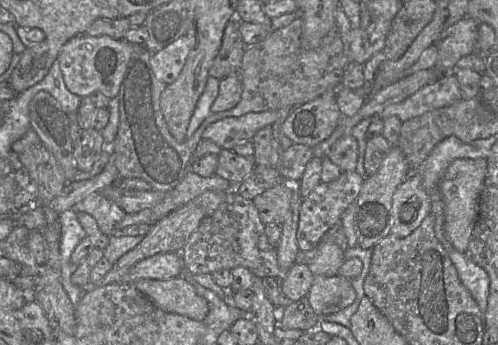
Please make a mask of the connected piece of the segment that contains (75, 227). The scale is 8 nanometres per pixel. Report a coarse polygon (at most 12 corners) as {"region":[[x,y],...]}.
{"region":[[73,209],[63,211],[60,253],[62,284],[75,308],[84,289],[71,282],[78,267],[74,249],[87,237]]}

